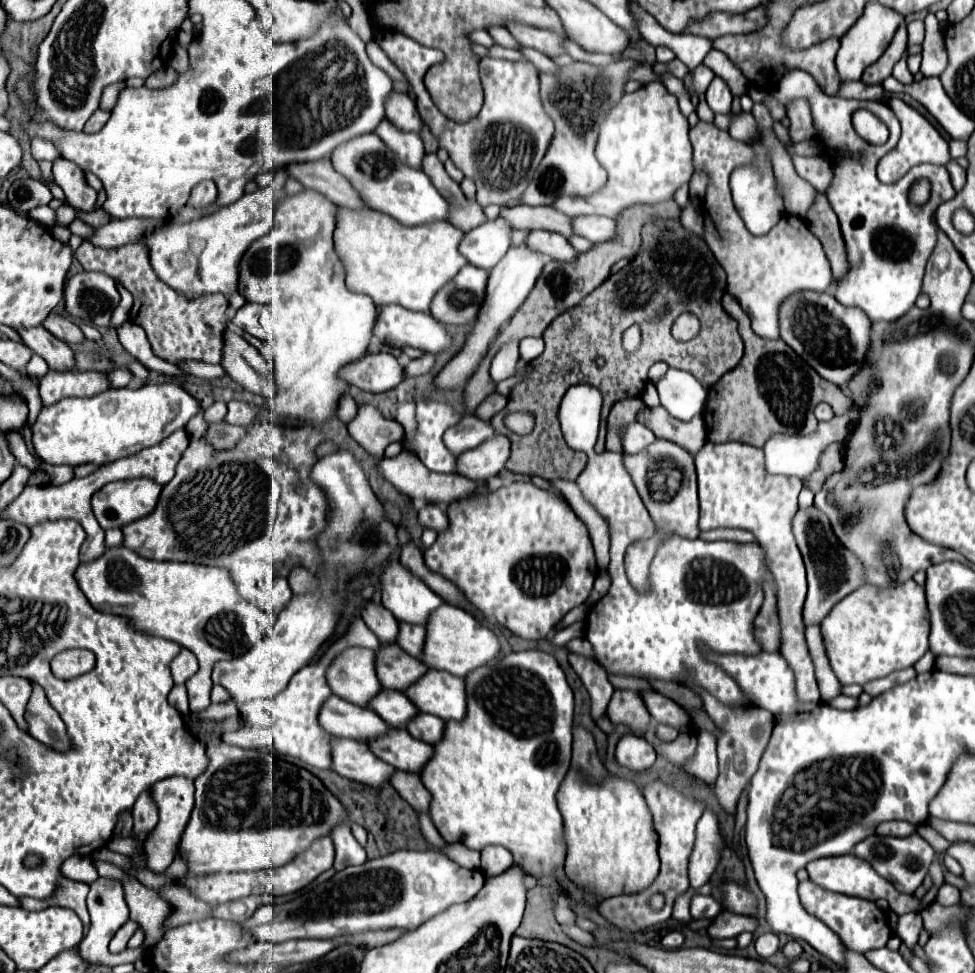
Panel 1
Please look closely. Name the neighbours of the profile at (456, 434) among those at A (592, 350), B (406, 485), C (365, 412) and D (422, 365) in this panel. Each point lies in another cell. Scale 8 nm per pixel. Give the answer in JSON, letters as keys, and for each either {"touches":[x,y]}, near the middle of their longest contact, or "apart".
{"A":{"touches":[493,427]},"B":"apart","C":"apart","D":"apart"}

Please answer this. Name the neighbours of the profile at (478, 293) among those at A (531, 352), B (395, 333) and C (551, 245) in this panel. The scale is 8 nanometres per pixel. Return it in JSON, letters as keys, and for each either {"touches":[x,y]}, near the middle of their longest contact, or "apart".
{"A":"apart","B":{"touches":[436,318]},"C":"apart"}

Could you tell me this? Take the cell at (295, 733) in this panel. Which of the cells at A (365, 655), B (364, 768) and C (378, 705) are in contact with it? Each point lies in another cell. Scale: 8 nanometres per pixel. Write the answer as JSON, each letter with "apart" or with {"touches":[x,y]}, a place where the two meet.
{"A":{"touches":[337,657]},"B":{"touches":[331,753]},"C":"apart"}

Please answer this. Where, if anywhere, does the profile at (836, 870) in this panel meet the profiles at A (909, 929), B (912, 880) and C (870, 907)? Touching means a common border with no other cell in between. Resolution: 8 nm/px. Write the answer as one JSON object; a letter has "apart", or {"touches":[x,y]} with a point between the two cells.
{"A":{"touches":[908,912]},"B":{"touches":[881,875]},"C":{"touches":[839,892]}}

